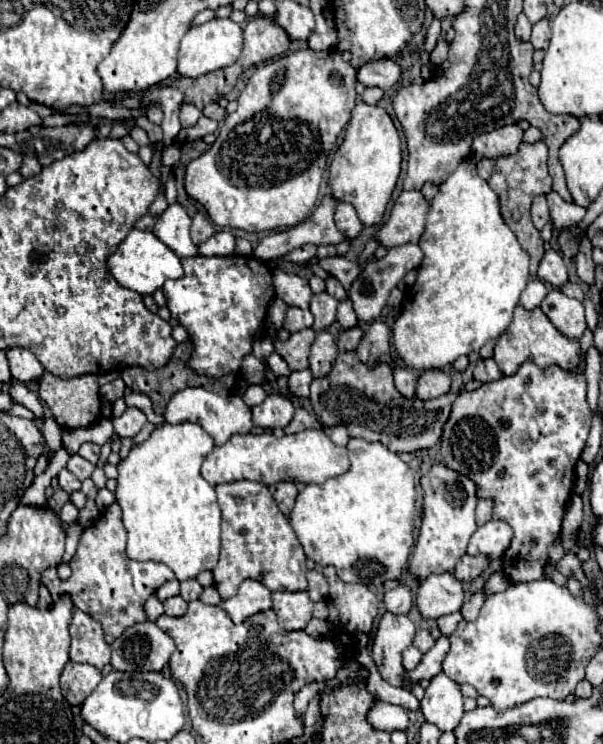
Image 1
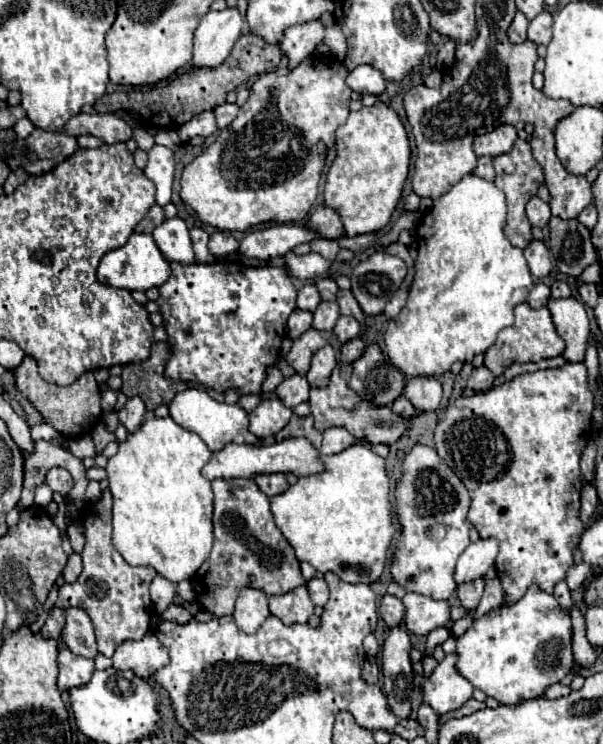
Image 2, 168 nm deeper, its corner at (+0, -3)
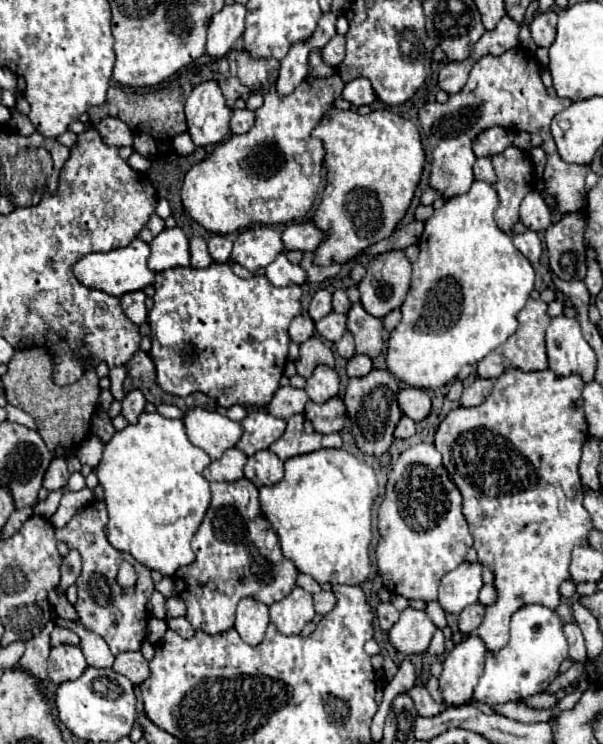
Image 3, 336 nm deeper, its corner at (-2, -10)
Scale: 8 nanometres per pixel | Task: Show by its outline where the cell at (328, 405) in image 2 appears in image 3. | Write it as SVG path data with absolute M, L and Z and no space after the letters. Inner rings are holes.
M334 396L324 404L316 404L316 402L308 402L306 404L306 418L312 420L314 430L318 434L332 434L332 432L340 432L346 424L346 408L344 402Z

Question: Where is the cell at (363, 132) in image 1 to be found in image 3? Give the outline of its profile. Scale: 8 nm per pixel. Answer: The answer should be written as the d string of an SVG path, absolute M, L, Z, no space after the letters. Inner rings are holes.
M334 108L330 116L332 118L328 122L320 124L314 130L314 136L320 138L326 146L324 162L328 170L324 196L318 210L314 212L314 224L326 232L324 242L316 248L314 262L318 264L330 264L332 260L346 262L356 254L360 254L364 248L376 244L378 240L388 238L394 232L396 224L404 218L424 166L420 132L410 120L390 110L374 110L368 116L360 116L358 112L352 112L352 110Z

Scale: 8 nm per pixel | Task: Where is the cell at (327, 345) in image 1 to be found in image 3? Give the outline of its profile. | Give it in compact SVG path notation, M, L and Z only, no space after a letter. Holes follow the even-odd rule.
M322 364L322 366L316 366L314 374L306 380L306 394L310 396L312 402L316 404L322 404L326 400L330 400L332 396L338 394L338 374L334 368Z

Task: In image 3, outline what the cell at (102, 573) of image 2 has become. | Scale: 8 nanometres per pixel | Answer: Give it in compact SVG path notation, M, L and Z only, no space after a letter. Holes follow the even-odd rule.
M94 500L82 512L78 512L64 528L56 530L56 538L66 542L68 548L74 548L82 556L82 574L76 580L78 586L78 600L74 604L76 612L80 614L80 622L100 634L106 644L110 646L112 654L120 654L126 650L140 650L146 638L146 624L148 624L148 602L154 594L154 582L150 570L136 562L130 554L116 550L106 538L106 522L108 512L104 500ZM122 562L130 562L138 574L138 580L130 588L122 588L116 580L118 568Z

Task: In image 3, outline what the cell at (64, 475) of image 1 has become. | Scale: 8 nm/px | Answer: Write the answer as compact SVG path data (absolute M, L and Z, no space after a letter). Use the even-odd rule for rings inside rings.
M54 458L56 462L50 464L46 476L44 476L44 488L46 490L60 490L60 488L66 488L68 484L68 478L70 478L70 472L68 472L68 466L66 466L66 460L64 458Z

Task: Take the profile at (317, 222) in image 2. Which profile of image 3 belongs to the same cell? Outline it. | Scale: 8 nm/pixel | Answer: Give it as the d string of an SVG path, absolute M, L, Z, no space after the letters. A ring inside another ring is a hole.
M304 222L304 224L290 224L284 234L282 234L286 250L316 250L322 240L324 232L314 224L314 222Z

